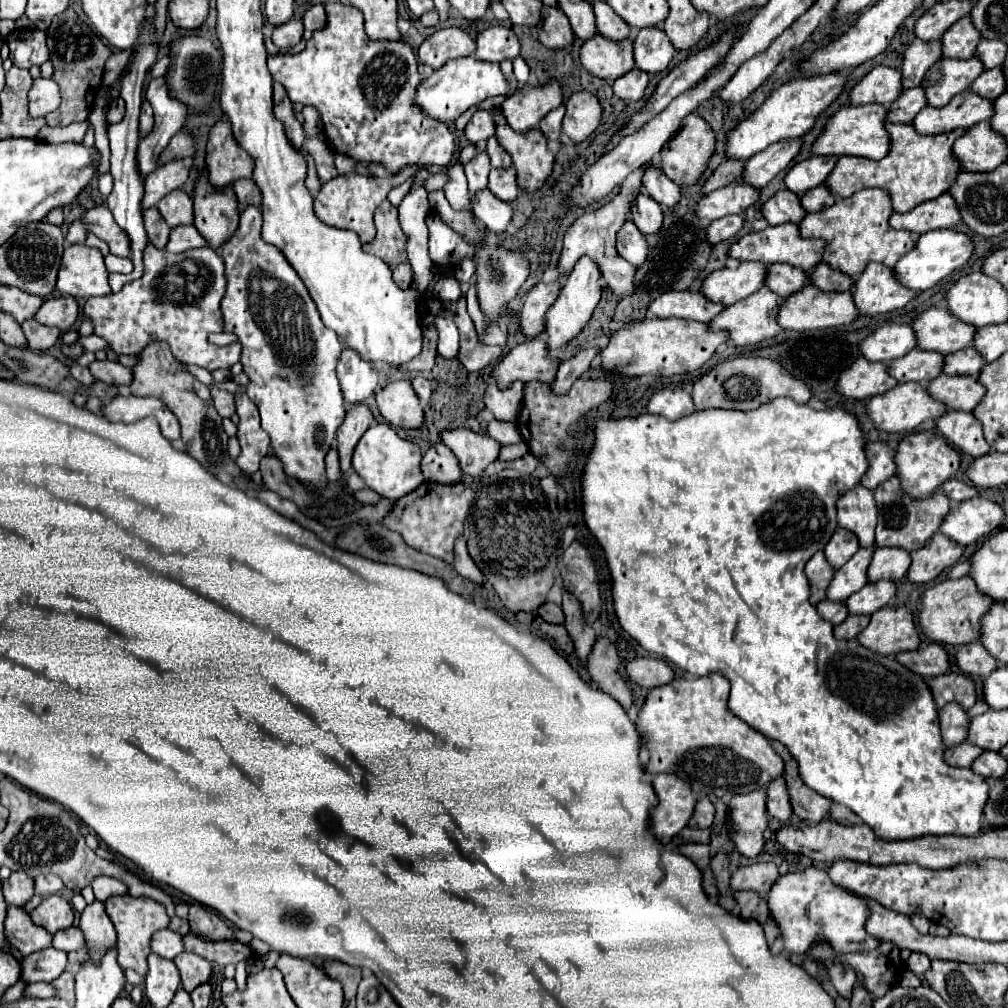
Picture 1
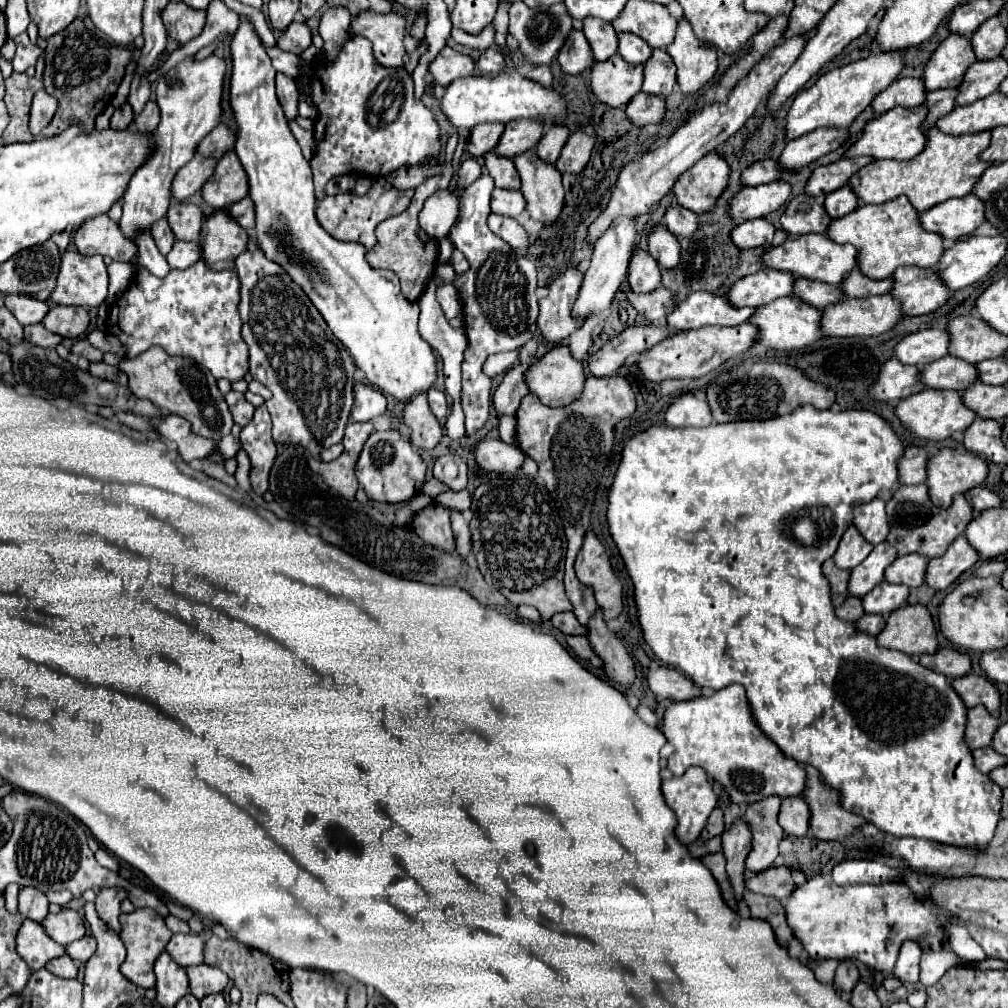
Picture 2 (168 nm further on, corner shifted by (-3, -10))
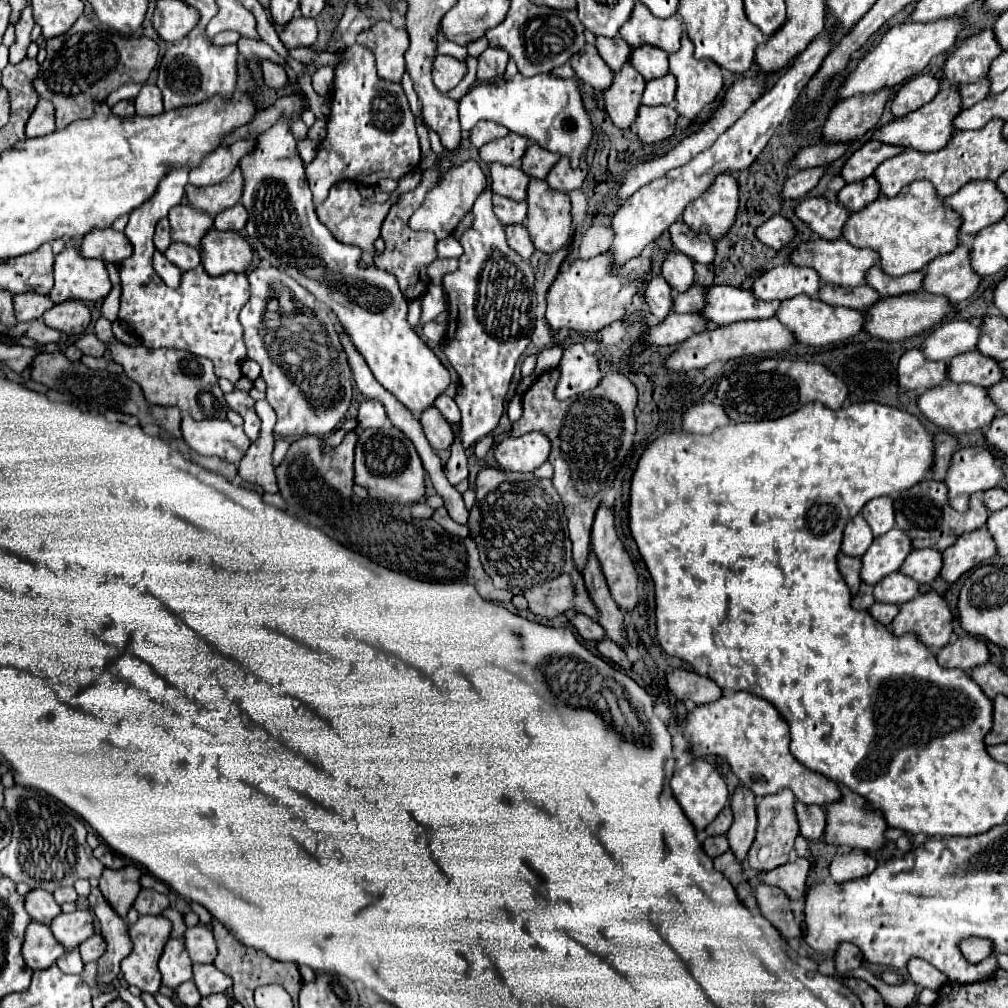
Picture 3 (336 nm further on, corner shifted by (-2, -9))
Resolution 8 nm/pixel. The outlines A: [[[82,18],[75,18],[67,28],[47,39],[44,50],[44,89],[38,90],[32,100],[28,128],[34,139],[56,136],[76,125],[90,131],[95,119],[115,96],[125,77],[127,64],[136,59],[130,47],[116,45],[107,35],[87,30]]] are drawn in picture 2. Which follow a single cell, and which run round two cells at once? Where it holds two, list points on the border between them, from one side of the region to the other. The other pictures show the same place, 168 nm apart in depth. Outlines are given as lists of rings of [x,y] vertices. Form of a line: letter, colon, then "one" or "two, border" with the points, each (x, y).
A: two, border (44, 88), (56, 100), (57, 107), (50, 120), (41, 130), (42, 136)

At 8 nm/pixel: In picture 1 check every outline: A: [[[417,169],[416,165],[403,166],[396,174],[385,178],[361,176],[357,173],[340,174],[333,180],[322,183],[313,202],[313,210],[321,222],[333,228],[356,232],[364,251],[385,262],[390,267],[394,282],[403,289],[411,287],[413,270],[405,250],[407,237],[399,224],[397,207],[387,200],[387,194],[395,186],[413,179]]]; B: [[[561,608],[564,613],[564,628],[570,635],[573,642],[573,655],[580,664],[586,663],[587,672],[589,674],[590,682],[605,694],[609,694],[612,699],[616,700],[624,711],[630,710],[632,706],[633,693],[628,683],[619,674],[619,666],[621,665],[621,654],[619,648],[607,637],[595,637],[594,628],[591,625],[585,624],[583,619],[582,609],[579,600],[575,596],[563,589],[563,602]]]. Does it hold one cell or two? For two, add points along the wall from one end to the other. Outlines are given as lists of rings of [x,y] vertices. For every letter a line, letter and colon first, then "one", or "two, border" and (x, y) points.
A: two, border (386, 200), (373, 213), (372, 219), (376, 230), (374, 236), (362, 245)
B: two, border (596, 637), (587, 655), (586, 662)

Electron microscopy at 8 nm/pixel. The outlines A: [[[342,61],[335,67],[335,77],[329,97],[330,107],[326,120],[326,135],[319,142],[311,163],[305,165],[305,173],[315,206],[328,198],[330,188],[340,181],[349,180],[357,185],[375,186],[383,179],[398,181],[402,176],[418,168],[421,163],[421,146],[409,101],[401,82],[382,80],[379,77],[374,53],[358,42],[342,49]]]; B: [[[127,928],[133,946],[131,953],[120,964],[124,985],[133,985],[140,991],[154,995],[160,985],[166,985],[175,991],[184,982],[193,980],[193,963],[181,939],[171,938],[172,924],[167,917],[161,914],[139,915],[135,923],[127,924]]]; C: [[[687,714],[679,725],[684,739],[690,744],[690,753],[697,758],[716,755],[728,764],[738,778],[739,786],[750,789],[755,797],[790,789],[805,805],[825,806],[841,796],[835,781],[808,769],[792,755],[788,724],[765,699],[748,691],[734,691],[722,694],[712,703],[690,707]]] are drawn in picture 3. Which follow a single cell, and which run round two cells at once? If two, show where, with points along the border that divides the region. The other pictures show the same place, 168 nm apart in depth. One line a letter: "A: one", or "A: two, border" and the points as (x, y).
A: one
B: two, border (170, 937), (165, 942), (157, 963), (161, 984)
C: one

